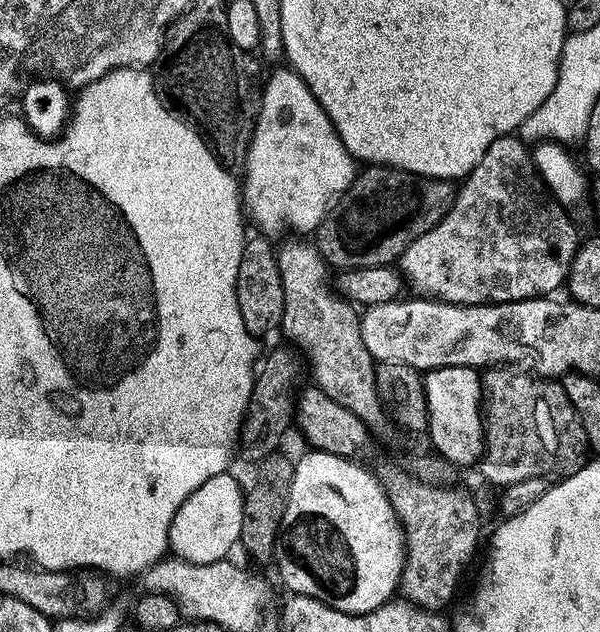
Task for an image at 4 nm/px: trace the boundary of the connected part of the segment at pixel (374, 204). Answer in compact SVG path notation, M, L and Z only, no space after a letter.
M365 165L357 173L350 188L346 188L346 192L332 203L327 216L320 221L320 226L314 232L318 252L328 261L329 267L340 272L391 266L404 255L411 242L430 232L434 224L444 219L452 201L456 199L456 191L457 187L446 178L428 178L425 174L400 170L397 166Z

